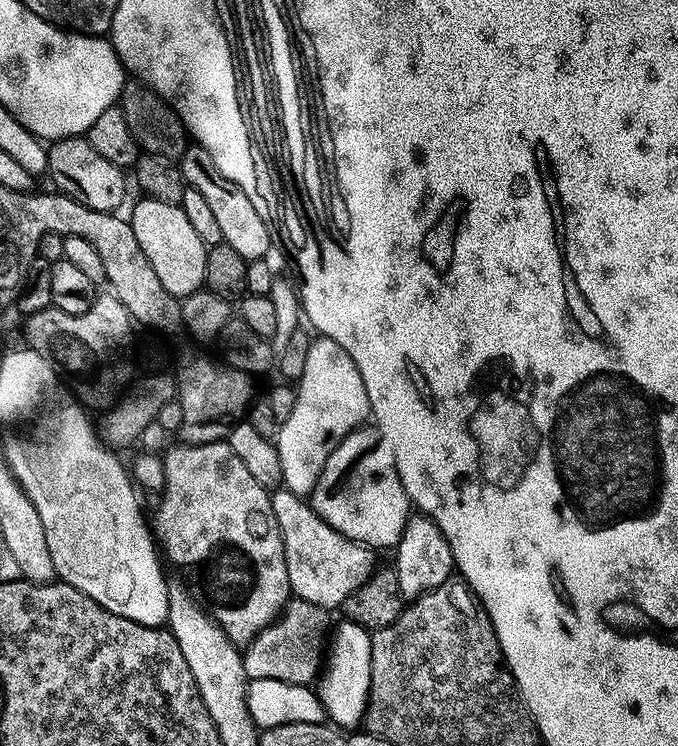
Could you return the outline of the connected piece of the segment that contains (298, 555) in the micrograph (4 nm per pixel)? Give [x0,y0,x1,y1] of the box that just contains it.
[271,490,378,609]

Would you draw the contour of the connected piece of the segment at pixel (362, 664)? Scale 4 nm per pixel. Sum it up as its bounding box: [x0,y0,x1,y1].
[318,621,372,730]

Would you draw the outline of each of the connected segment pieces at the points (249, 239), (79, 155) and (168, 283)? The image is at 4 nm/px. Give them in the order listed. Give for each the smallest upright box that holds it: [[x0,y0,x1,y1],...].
[[178,143,274,260],[47,135,128,212],[130,198,208,298]]

